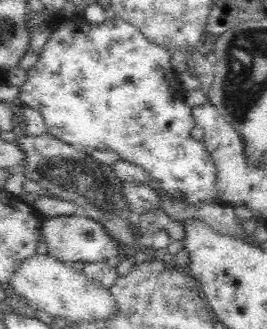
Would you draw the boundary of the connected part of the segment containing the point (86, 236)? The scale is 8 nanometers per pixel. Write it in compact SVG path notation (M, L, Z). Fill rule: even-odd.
M81 213L43 219L41 237L48 245L48 254L68 264L76 261L107 262L107 259L118 254L119 245L105 232L105 228Z

